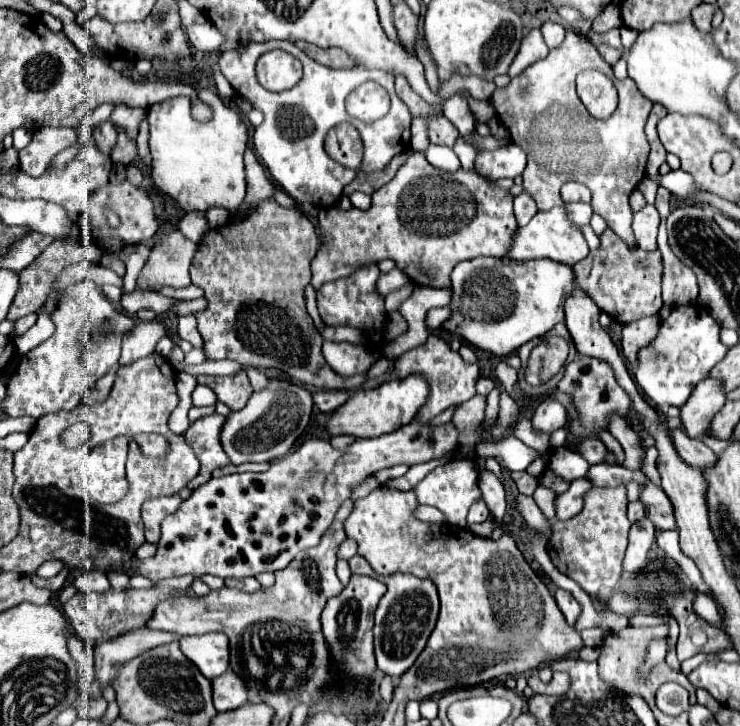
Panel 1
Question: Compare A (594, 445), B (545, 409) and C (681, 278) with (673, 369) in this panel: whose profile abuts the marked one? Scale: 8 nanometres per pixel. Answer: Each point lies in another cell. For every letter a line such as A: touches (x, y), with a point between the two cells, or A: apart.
A: apart
B: apart
C: touches (683, 304)

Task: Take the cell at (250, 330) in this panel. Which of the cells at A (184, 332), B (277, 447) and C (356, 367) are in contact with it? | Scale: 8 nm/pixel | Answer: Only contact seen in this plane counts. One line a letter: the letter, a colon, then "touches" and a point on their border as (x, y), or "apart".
A: touches (197, 329)
B: touches (299, 383)
C: touches (333, 369)

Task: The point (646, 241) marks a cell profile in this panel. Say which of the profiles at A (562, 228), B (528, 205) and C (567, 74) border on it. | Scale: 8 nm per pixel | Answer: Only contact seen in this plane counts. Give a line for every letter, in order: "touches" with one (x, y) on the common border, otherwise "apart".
A: apart
B: apart
C: touches (632, 230)

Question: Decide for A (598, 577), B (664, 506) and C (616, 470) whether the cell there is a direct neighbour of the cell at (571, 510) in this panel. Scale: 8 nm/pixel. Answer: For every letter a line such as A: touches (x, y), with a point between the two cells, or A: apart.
A: touches (576, 513)
B: apart
C: touches (589, 480)

